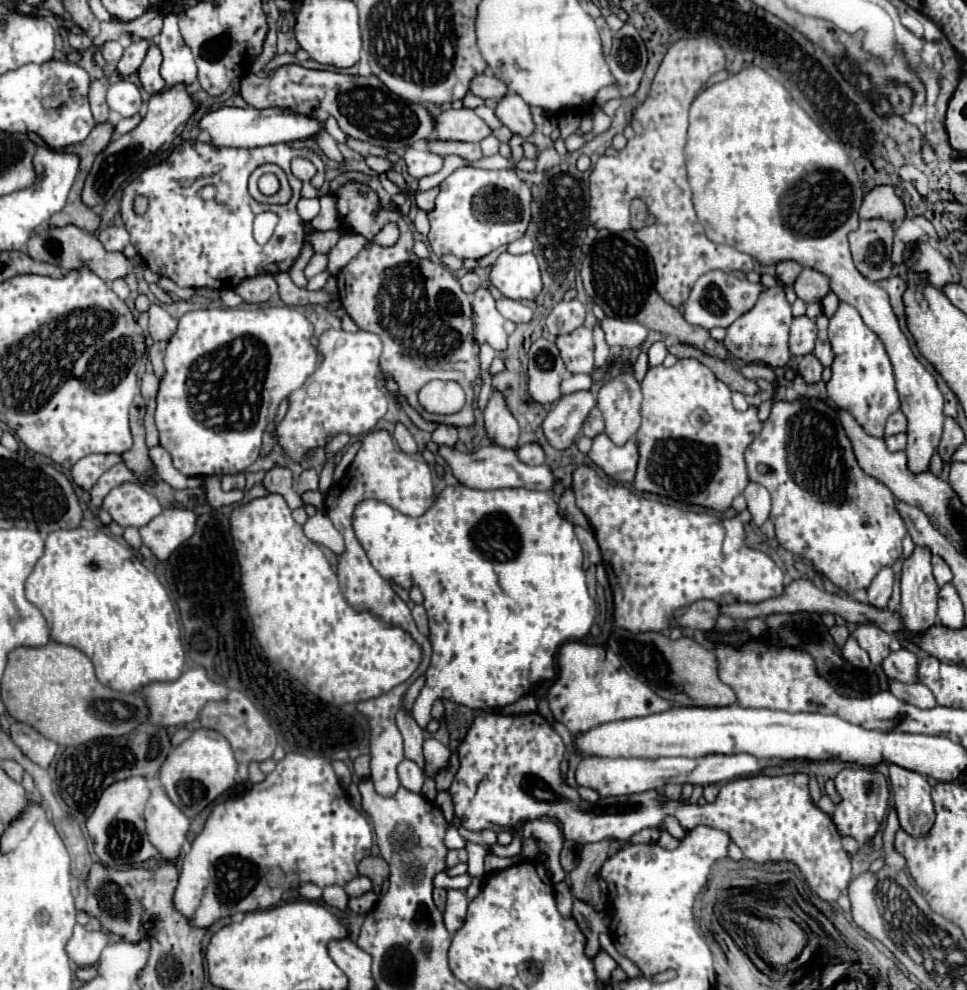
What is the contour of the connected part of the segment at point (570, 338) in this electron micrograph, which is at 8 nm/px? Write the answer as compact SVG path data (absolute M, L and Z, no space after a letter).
M585 326L573 330L571 334L557 336L557 348L561 352L561 358L565 362L565 368L571 374L587 374L593 380L601 380L609 368L597 368L595 366L595 344L593 344L593 332Z

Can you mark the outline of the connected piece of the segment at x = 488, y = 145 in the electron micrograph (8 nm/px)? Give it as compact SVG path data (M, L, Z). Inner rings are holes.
M493 135L486 137L480 143L484 156L491 156L499 153L499 145L499 141Z

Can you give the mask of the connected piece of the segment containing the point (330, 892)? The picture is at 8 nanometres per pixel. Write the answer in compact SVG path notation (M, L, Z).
M325 886L323 888L323 900L333 906L333 908L339 908L339 910L345 910L347 908L347 900L349 896L345 894L345 890L341 886Z

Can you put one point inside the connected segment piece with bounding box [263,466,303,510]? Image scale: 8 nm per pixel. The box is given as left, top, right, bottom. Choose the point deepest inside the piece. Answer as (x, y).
(277, 481)

